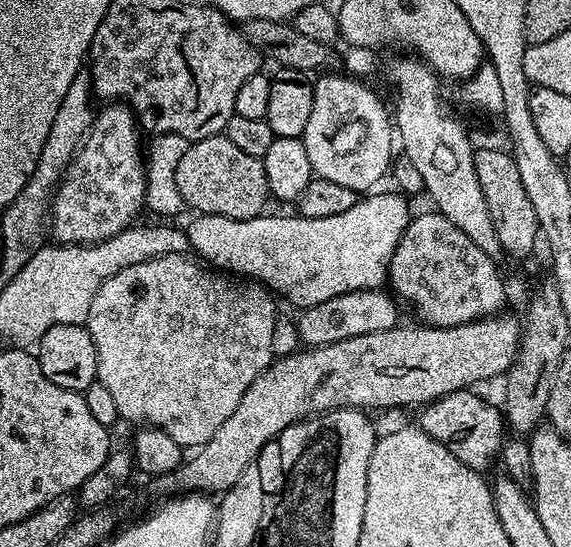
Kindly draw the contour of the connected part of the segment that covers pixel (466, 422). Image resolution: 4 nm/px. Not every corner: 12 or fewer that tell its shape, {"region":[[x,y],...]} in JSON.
{"region":[[471,389],[418,413],[418,428],[465,467],[503,452],[500,406]]}

